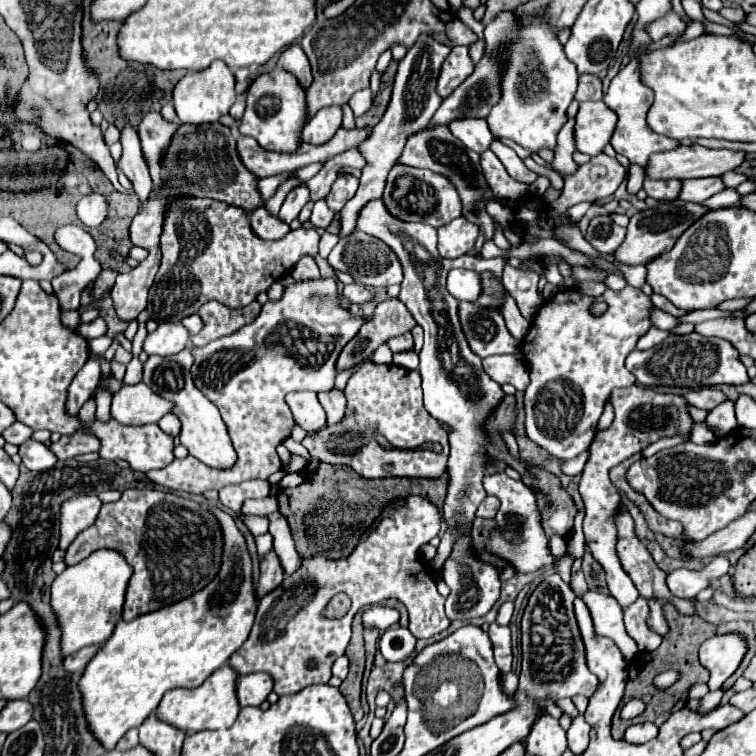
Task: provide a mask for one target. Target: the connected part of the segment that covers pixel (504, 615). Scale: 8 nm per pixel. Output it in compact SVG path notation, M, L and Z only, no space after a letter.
M506 602L500 606L500 612L498 612L496 617L496 624L500 626L507 626L511 621L511 617L514 611L514 603Z

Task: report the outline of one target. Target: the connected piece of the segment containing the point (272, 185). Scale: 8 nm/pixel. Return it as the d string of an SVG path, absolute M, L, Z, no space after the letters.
M278 174L278 178L264 178L258 182L258 192L260 192L260 198L266 202L268 198L272 198L276 194L276 188L280 184L280 180L284 180L286 174Z

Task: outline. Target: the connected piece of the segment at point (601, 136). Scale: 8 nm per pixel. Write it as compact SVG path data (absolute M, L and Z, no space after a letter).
M582 102L576 114L574 140L576 150L588 156L596 156L610 142L616 126L616 114L600 102Z

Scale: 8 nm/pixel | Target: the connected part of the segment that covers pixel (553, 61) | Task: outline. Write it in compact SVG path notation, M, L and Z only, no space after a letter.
M504 10L494 16L484 28L486 54L498 60L500 66L500 100L488 114L488 126L494 138L510 138L530 152L554 148L556 134L566 118L566 108L574 100L578 86L576 66L564 54L564 46L550 22L522 22L516 10Z

